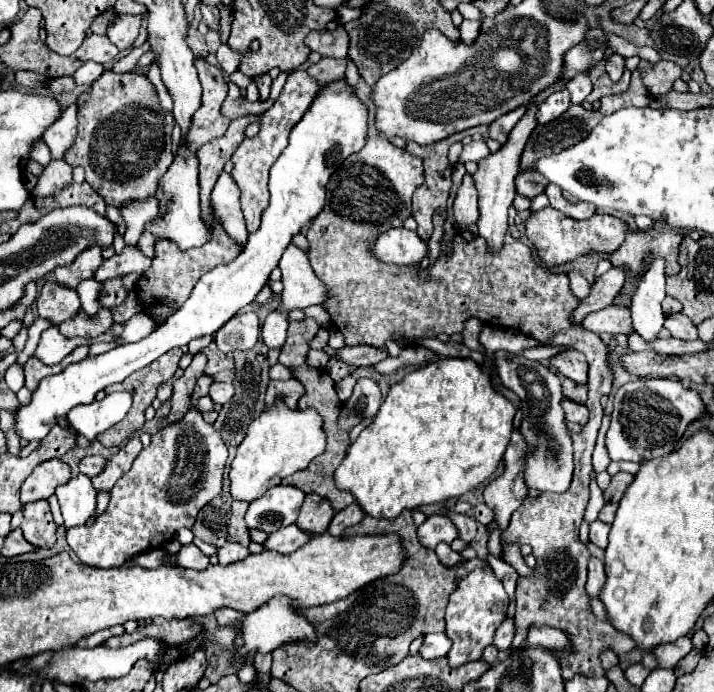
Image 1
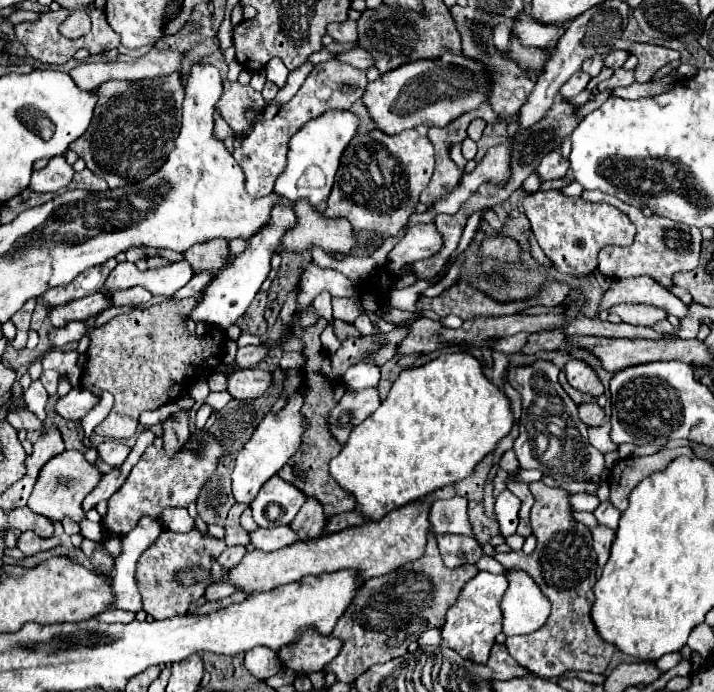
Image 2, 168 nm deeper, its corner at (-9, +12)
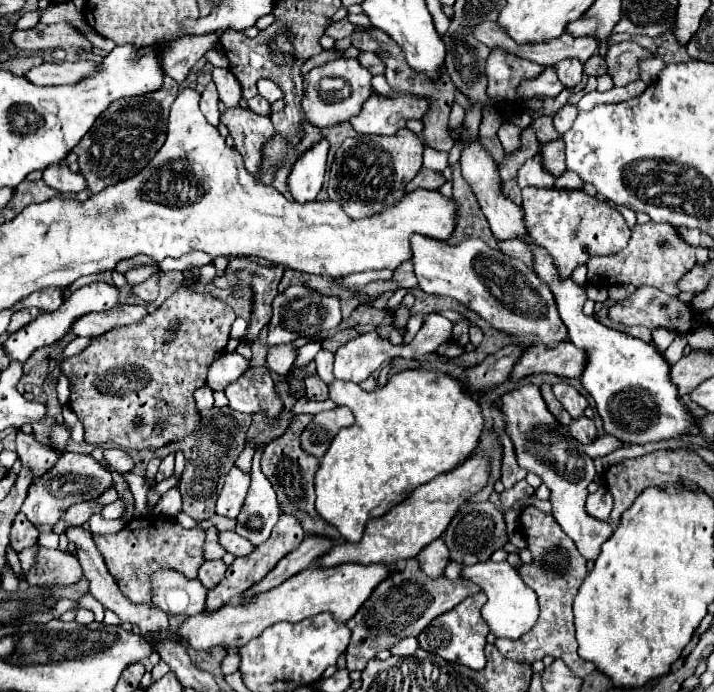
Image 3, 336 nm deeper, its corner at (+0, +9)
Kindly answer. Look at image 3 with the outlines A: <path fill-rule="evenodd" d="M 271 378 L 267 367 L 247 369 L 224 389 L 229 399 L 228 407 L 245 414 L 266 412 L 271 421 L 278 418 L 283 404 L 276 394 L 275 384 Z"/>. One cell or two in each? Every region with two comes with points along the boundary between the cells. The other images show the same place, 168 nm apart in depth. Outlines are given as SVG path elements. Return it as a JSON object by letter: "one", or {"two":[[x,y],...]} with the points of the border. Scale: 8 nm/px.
{"A":"one"}

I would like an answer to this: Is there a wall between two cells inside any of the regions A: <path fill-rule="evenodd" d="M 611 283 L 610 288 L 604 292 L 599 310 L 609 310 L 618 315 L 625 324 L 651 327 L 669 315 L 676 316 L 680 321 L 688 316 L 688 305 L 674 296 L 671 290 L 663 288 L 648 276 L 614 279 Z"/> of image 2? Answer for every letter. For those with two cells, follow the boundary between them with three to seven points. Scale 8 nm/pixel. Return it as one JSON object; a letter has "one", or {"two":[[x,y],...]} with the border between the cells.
{"A":{"two":[[608,309],[618,302],[646,302],[663,307],[669,314]]}}

